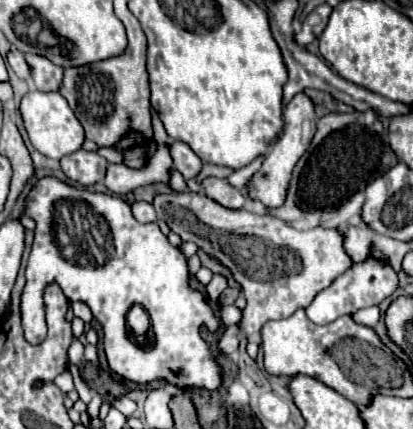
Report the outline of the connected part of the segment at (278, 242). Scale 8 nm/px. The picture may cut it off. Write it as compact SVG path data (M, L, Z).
M193 191L155 195L153 207L173 233L183 241L197 243L197 247L233 271L247 299L241 321L241 335L245 337L259 331L269 319L283 319L299 307L307 307L315 293L353 265L343 251L343 235L337 229L297 231L277 217L225 209L207 195Z

